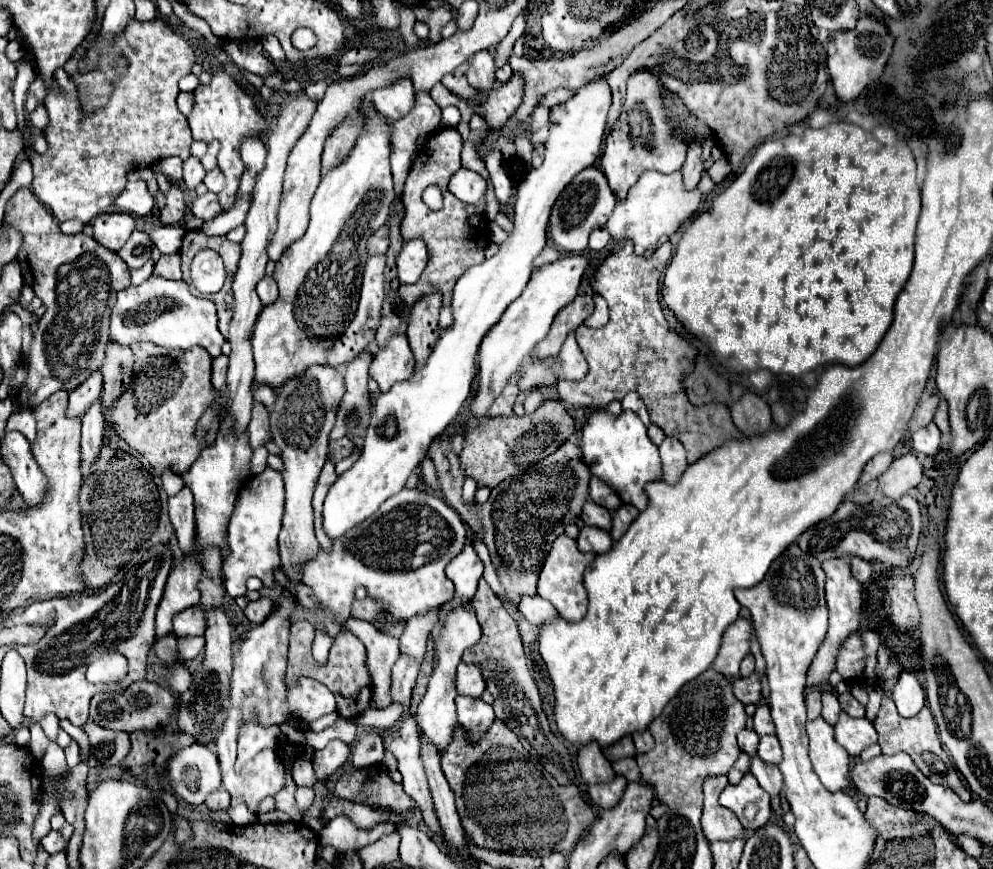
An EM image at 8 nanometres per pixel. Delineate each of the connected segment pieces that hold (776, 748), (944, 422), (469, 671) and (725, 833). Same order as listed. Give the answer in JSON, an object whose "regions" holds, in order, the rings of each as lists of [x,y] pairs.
{"regions":[[[[761,736],[757,754],[767,764],[779,764],[781,762],[781,746],[779,746],[779,740],[775,736]]],[[[941,400],[937,414],[935,414],[935,424],[943,434],[949,434],[949,418],[947,418],[947,402]]],[[[461,662],[457,668],[455,686],[461,696],[479,698],[479,694],[485,690],[485,678],[481,678],[481,672],[475,666],[465,666]]],[[[717,776],[705,782],[703,794],[705,794],[705,806],[703,806],[703,816],[701,816],[701,828],[705,834],[705,840],[717,842],[717,840],[735,840],[741,838],[743,826],[739,818],[731,812],[719,806],[717,798],[727,786],[727,776]]]]}

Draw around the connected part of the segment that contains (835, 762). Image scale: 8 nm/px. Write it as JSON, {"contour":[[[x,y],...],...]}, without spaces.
{"contour":[[[817,718],[813,722],[807,722],[807,736],[811,744],[809,756],[813,762],[813,770],[817,772],[821,784],[829,792],[849,788],[851,758],[841,746],[837,746],[833,738],[833,728],[823,718]]]}

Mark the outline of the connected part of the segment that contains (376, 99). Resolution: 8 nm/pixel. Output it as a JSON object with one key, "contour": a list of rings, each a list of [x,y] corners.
{"contour":[[[397,80],[397,84],[375,90],[371,94],[371,100],[373,100],[375,110],[381,116],[385,116],[389,120],[397,120],[397,118],[409,114],[409,110],[413,108],[415,90],[409,80]]]}

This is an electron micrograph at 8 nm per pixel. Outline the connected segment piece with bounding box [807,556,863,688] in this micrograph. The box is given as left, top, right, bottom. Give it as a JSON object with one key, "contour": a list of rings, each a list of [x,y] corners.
{"contour":[[[839,556],[839,558],[831,558],[831,560],[821,562],[821,568],[825,570],[825,576],[827,576],[825,578],[825,600],[827,600],[827,608],[829,608],[829,630],[827,630],[827,636],[825,636],[823,644],[819,646],[813,662],[809,664],[807,688],[819,686],[819,684],[829,680],[829,674],[835,670],[835,662],[837,662],[837,654],[839,654],[841,646],[861,626],[861,618],[863,618],[863,586],[861,586],[861,582],[857,578],[853,578],[849,562],[851,562],[849,556]]]}

